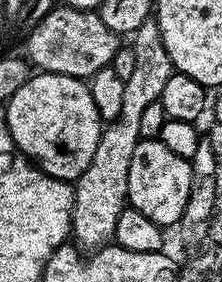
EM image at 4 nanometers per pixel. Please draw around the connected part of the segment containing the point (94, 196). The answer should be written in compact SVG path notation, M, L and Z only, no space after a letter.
M155 20L144 22L142 28L130 35L130 49L134 52L134 73L124 80L122 112L115 122L107 123L101 129L94 157L86 164L86 172L74 182L70 234L88 252L109 245L116 237L118 216L122 216L128 202L130 160L134 160L134 148L142 140L142 112L149 104L160 101L162 88L166 88L166 80L174 73L170 52L166 52L166 44L162 44L162 32Z

